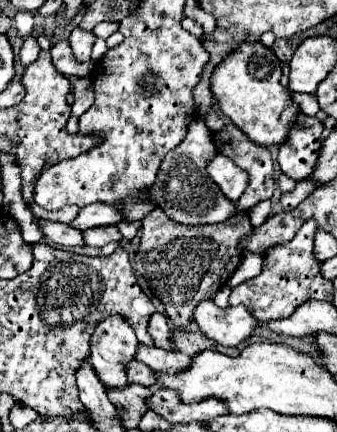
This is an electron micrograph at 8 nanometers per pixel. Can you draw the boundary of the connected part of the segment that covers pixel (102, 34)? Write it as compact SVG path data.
M100 22L96 28L94 28L94 34L102 40L106 40L108 36L112 36L114 32L118 30L118 24L116 22Z

